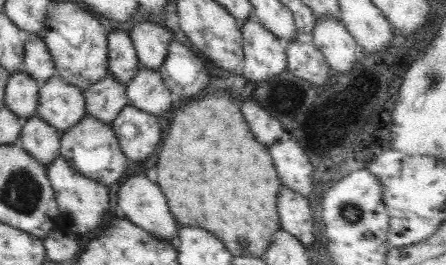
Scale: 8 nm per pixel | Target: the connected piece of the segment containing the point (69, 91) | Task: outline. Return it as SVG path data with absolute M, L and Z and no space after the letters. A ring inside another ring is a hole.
M53 76L39 84L35 115L50 124L61 137L84 117L84 104L82 92L78 88Z

